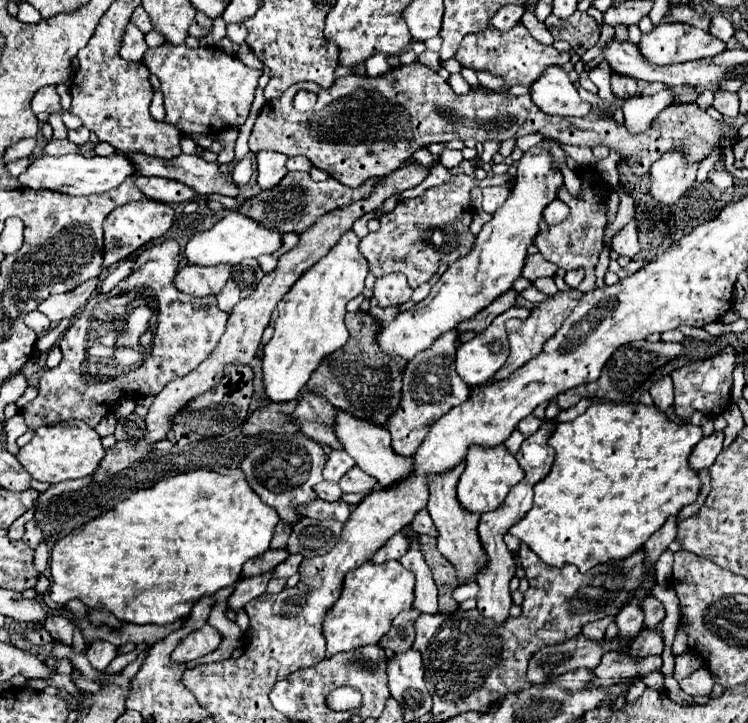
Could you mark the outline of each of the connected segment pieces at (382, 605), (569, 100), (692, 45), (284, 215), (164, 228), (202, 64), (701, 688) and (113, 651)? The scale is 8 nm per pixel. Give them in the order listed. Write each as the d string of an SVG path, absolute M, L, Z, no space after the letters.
M370 560L358 566L356 570L348 572L344 578L344 588L338 598L338 602L330 608L328 616L324 618L324 636L328 640L328 656L334 656L338 652L354 650L366 644L376 644L390 628L390 622L402 612L412 608L412 596L414 596L414 576L408 572L398 560L388 560L384 564L372 564Z
M548 68L534 84L530 92L532 100L546 114L558 116L586 116L590 104L578 96L576 86L570 82L568 74L560 68Z
M660 22L658 26L652 28L652 32L642 34L642 38L638 42L638 50L640 50L642 58L648 60L650 64L670 66L670 64L682 64L682 62L690 62L690 60L698 60L698 58L716 56L716 54L726 50L726 44L716 40L708 32L704 32L704 30L696 28L696 26L690 26L690 24L666 24L666 22Z
M288 172L274 188L262 190L258 196L246 198L238 212L248 216L250 220L256 220L258 224L264 224L264 228L274 230L278 234L288 234L288 232L302 234L304 230L312 228L320 216L324 216L336 208L342 208L346 204L352 204L356 200L368 198L376 190L376 186L380 186L380 182L384 178L386 176L368 178L360 186L348 188L334 178L328 178L324 182L314 182L308 172Z
M154 200L128 202L112 210L104 220L104 268L110 268L112 264L134 254L140 246L166 234L172 222L174 222L174 210L164 202L154 202Z
M164 42L160 48L148 48L144 56L144 64L148 66L150 74L158 76L162 84L162 94L164 94L164 108L166 108L166 118L164 122L176 126L182 134L214 134L222 128L228 126L240 126L246 116L250 114L250 106L254 100L254 90L258 86L258 78L262 76L262 70L248 68L242 64L236 56L226 54L218 46L208 46L208 48L196 48L188 50L186 46L172 46Z
M702 666L696 674L680 680L680 688L690 696L708 696L712 692L712 678L706 666Z
M96 640L86 648L86 656L88 656L90 664L100 672L104 672L104 668L108 668L108 664L116 658L116 654L118 654L118 648L104 640Z

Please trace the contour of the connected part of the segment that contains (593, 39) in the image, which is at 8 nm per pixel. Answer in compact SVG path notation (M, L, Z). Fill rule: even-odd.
M550 14L544 24L554 36L554 40L570 42L570 46L576 50L578 56L582 56L588 48L592 48L600 40L598 22L590 14L574 14L572 18L566 20Z

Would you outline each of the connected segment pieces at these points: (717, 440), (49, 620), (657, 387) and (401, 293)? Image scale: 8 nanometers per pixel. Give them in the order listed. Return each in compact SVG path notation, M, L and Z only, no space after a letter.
M714 432L710 436L704 436L700 440L700 444L696 444L696 448L694 448L692 456L690 456L692 468L702 470L702 468L712 466L714 460L716 460L716 456L722 450L722 442L724 442L724 432Z
M46 616L44 628L56 638L56 642L72 644L72 622L64 616Z
M664 376L660 378L656 384L652 384L650 388L650 396L654 398L654 404L666 412L666 408L672 404L672 378L670 376Z
M386 274L376 280L374 284L374 298L378 300L378 306L400 306L408 302L412 296L412 288L406 282L404 274Z

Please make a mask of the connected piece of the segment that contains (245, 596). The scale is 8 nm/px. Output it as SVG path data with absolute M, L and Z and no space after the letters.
M266 572L264 576L254 576L254 578L242 578L242 580L238 580L232 596L228 598L228 610L238 612L250 600L254 600L260 594L264 594L266 584L270 582L270 578L272 578L272 572Z

